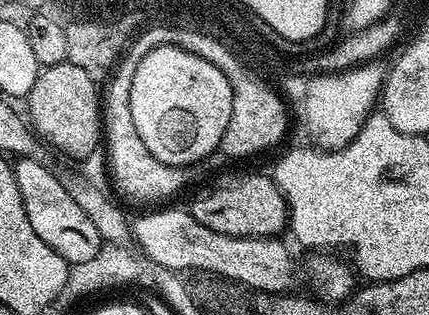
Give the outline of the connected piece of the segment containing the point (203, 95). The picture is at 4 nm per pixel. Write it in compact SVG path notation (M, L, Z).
M160 45L137 65L129 105L145 149L165 165L190 168L191 163L220 150L229 113L233 113L233 89L217 65L178 45Z

